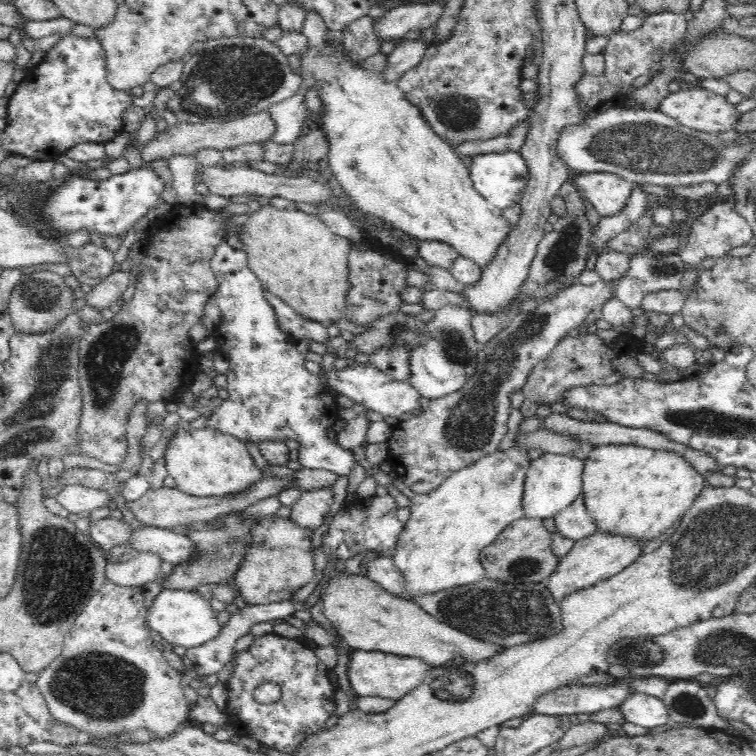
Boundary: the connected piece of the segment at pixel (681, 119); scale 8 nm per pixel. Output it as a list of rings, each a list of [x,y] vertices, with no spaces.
[[[683,86],[680,91],[670,92],[658,110],[688,128],[715,134],[734,132],[736,120],[740,118],[736,105],[701,86]]]

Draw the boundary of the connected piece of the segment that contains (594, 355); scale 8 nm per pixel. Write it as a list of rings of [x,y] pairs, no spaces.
[[[583,332],[575,338],[566,336],[550,352],[545,360],[536,363],[530,371],[526,384],[522,391],[524,395],[523,405],[520,410],[524,417],[536,415],[536,409],[540,404],[554,404],[563,402],[563,394],[574,387],[602,383],[606,376],[619,373],[624,377],[642,377],[643,368],[638,364],[637,356],[640,356],[643,342],[627,337],[624,333],[611,342],[605,342],[594,333]]]

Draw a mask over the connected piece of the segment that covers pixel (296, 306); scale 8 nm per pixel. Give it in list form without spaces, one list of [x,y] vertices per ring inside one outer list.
[[[262,205],[258,212],[249,212],[248,220],[238,230],[241,242],[245,245],[247,262],[252,272],[261,281],[261,286],[280,300],[286,301],[298,314],[324,324],[326,328],[336,320],[346,319],[348,314],[348,296],[351,283],[349,280],[349,255],[351,242],[330,231],[327,224],[317,216],[305,214],[290,207],[278,210],[273,205]]]

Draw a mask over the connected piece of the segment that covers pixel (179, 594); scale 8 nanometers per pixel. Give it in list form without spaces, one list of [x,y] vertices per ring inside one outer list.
[[[162,580],[160,584],[161,590],[147,610],[146,617],[146,625],[158,639],[162,638],[176,646],[194,648],[218,636],[221,630],[220,624],[212,611],[210,602],[206,601],[204,596],[192,590],[168,590],[163,588]]]

